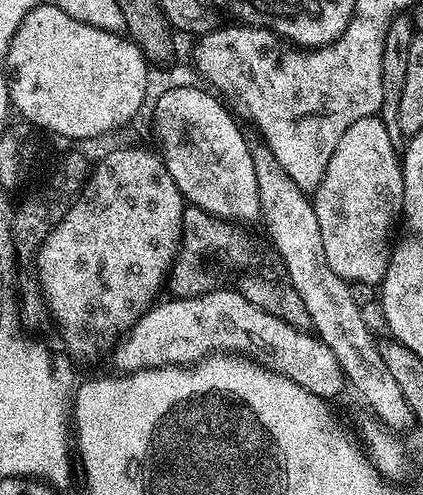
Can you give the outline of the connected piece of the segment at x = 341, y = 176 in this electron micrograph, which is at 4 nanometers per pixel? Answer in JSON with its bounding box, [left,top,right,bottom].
[312,116,404,288]

